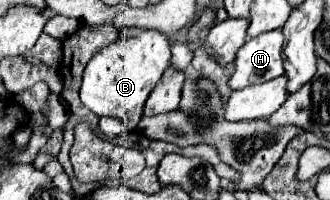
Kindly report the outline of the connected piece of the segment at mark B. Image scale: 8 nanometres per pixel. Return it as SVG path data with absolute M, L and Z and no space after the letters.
M144 30L140 36L104 46L86 66L80 100L96 116L118 118L128 130L134 130L142 118L144 102L170 64L170 42L158 30Z

